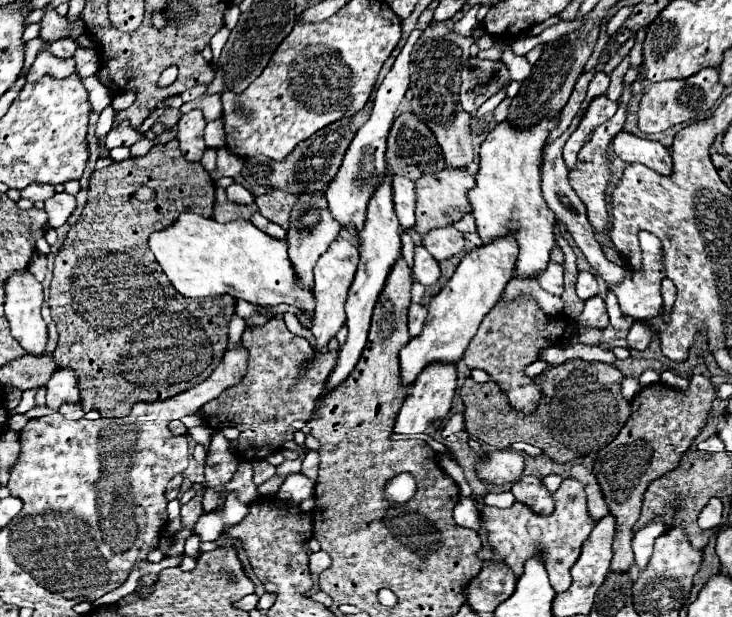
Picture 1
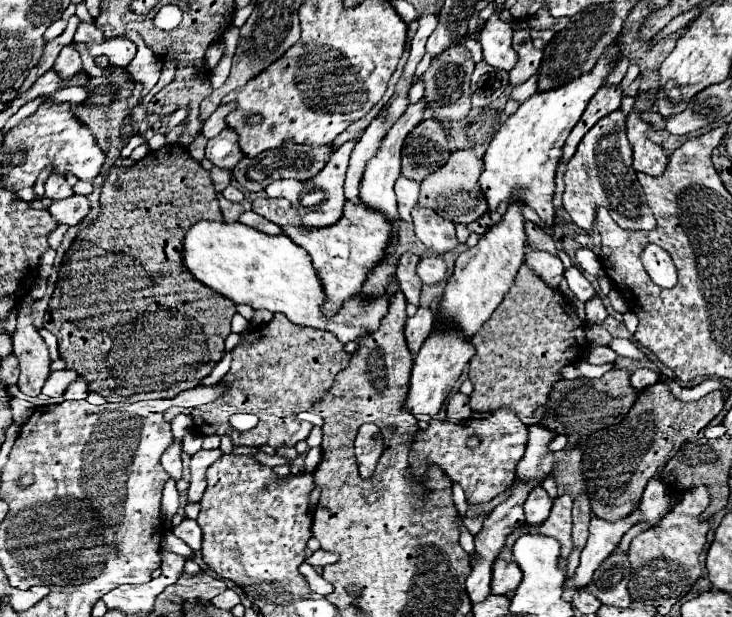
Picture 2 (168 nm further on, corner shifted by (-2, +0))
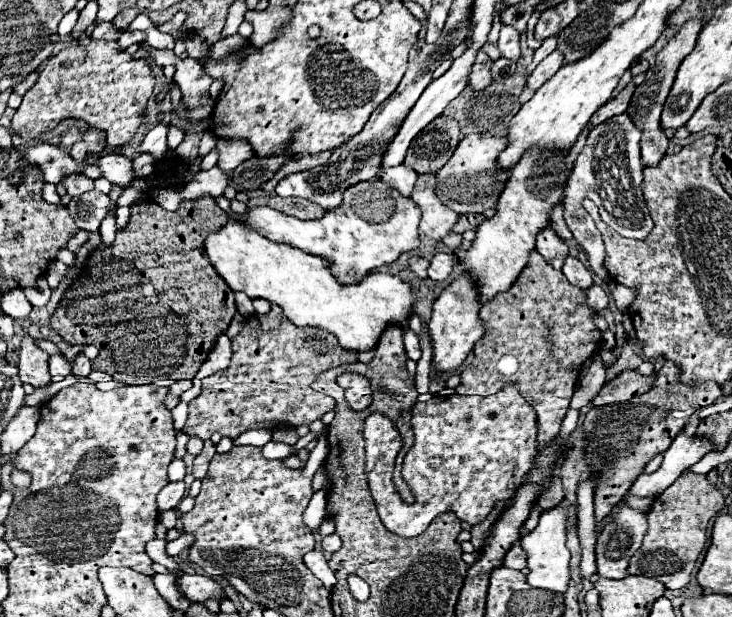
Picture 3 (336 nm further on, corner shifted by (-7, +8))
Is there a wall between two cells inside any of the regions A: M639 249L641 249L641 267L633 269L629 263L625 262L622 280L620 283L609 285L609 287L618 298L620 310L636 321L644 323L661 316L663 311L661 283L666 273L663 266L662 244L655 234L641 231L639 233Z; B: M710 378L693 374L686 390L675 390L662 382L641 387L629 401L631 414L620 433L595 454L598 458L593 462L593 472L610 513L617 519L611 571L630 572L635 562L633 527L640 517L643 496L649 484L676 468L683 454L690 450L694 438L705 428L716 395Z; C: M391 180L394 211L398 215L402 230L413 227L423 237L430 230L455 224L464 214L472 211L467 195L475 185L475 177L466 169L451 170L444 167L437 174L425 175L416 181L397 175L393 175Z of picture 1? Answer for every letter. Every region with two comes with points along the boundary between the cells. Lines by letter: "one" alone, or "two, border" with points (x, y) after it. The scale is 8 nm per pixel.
A: one
B: one
C: two, border (415, 181), (414, 204), (414, 226)

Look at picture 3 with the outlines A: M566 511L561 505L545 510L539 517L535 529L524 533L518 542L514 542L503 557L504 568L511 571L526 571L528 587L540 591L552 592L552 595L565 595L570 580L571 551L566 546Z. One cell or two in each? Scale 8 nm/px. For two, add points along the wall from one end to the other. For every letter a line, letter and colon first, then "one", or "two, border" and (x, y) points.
A: two, border (520, 541), (520, 546), (526, 556), (526, 570)

